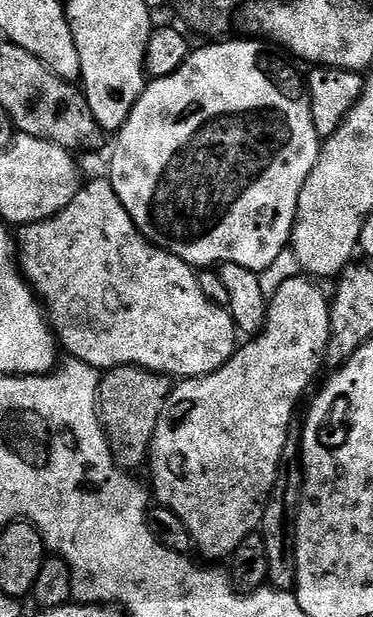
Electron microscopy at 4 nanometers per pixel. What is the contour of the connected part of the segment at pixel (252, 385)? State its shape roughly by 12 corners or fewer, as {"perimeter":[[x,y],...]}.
{"perimeter":[[280,279],[261,332],[172,387],[151,480],[208,561],[263,523],[331,305]]}

